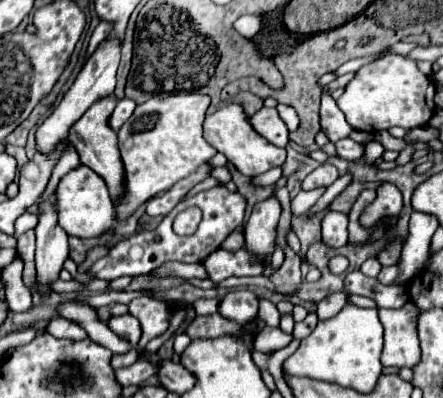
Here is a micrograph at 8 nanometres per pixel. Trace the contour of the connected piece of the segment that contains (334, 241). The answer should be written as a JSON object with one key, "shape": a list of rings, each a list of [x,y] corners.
{"shape":[[[329,211],[323,217],[321,227],[323,227],[321,229],[321,241],[327,247],[331,247],[331,249],[345,247],[345,243],[347,243],[347,225],[345,225],[345,215],[343,213]]]}

